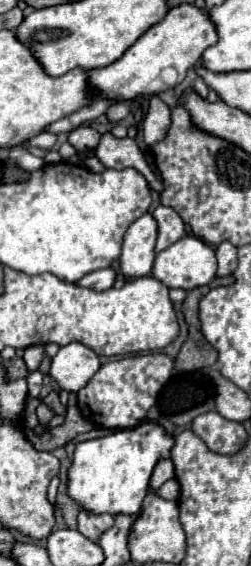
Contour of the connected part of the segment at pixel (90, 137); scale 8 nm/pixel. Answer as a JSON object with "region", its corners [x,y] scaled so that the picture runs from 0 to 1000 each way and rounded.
{"region":[[[315,223],[275,237],[275,254],[291,254],[315,269],[331,265],[378,265],[378,258],[394,254],[402,237],[386,230],[371,230],[363,223]]]}

